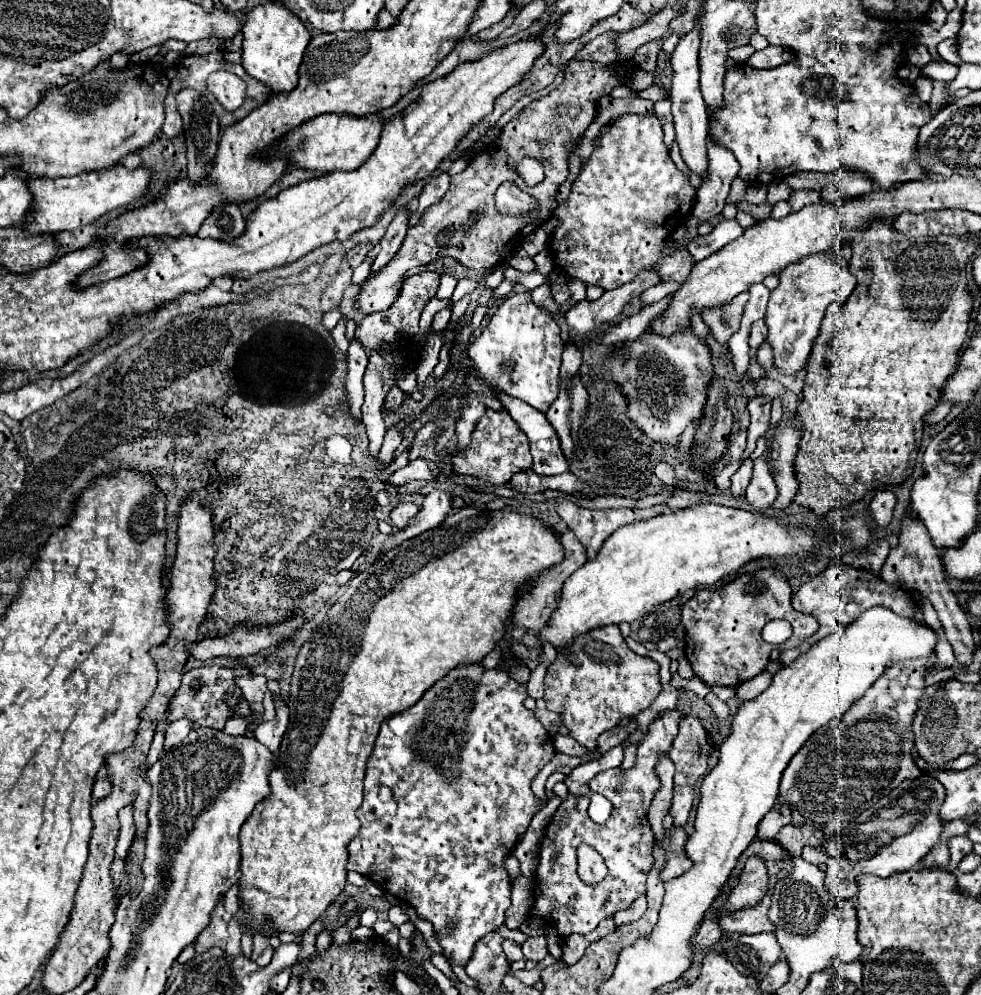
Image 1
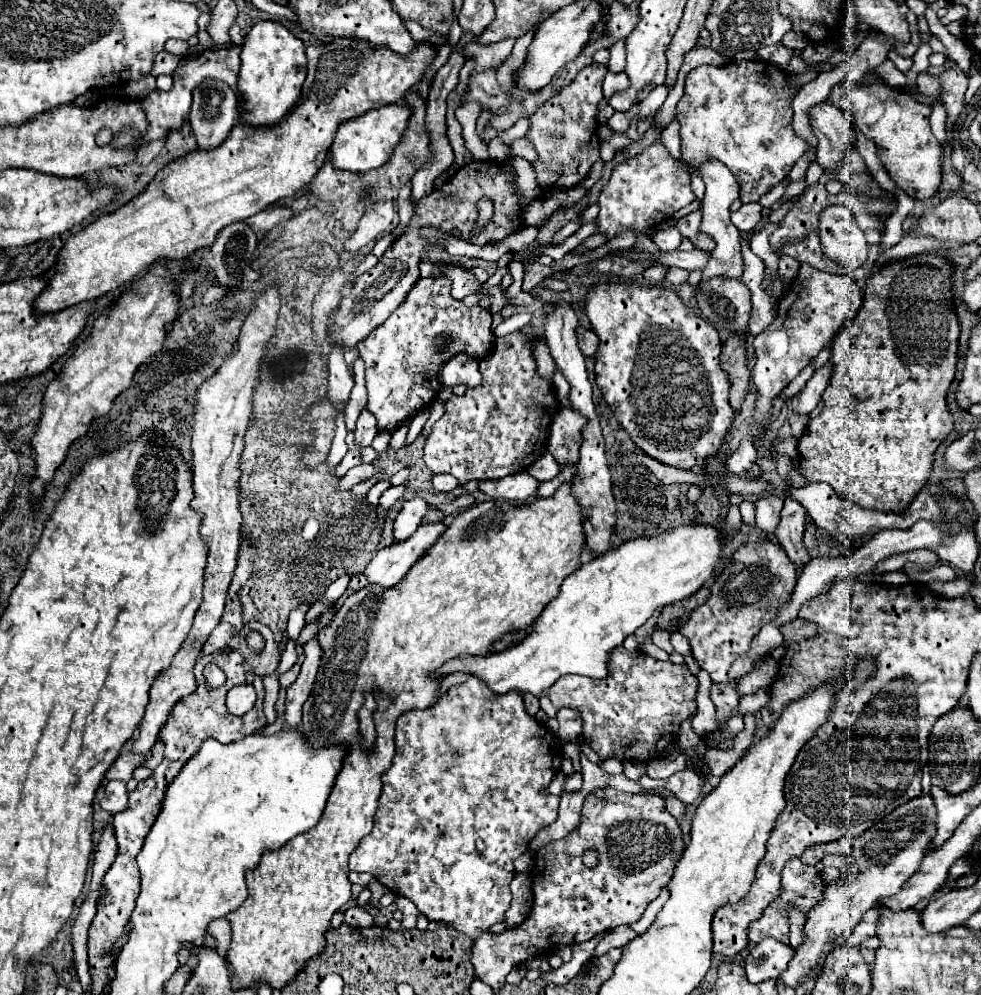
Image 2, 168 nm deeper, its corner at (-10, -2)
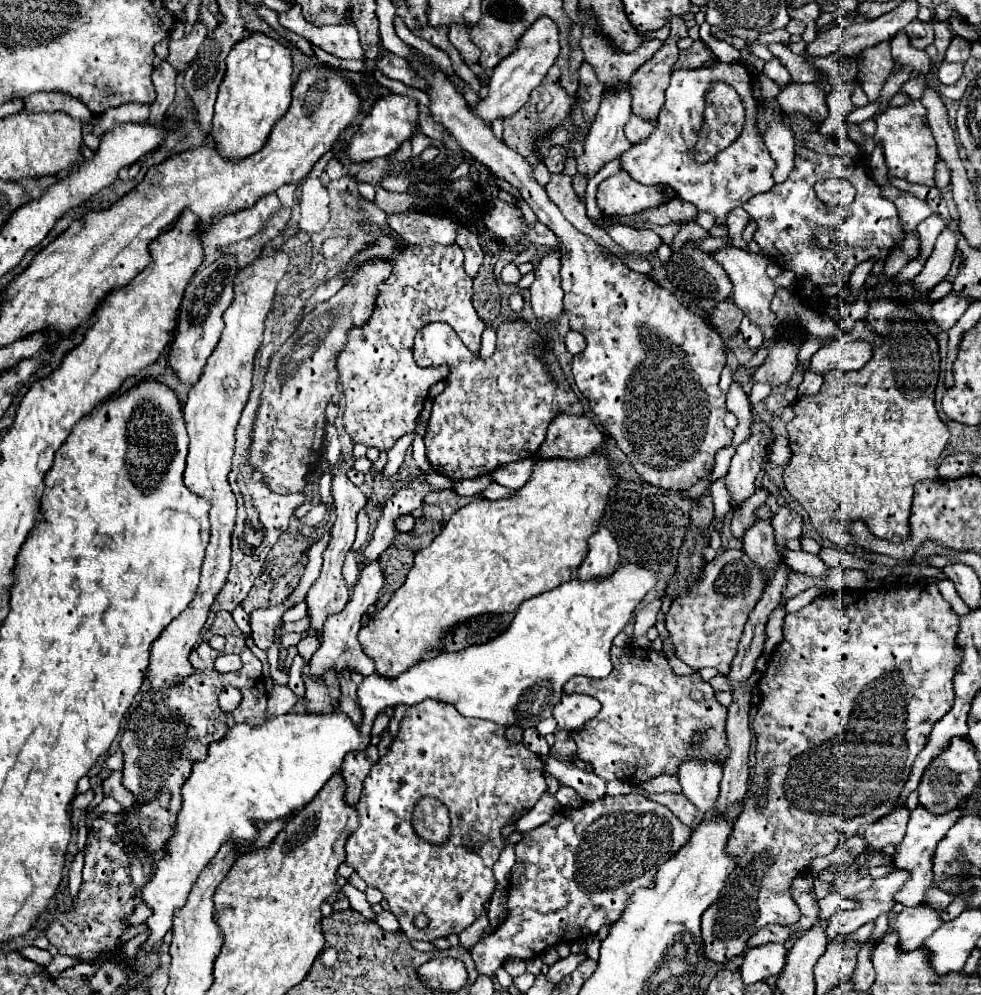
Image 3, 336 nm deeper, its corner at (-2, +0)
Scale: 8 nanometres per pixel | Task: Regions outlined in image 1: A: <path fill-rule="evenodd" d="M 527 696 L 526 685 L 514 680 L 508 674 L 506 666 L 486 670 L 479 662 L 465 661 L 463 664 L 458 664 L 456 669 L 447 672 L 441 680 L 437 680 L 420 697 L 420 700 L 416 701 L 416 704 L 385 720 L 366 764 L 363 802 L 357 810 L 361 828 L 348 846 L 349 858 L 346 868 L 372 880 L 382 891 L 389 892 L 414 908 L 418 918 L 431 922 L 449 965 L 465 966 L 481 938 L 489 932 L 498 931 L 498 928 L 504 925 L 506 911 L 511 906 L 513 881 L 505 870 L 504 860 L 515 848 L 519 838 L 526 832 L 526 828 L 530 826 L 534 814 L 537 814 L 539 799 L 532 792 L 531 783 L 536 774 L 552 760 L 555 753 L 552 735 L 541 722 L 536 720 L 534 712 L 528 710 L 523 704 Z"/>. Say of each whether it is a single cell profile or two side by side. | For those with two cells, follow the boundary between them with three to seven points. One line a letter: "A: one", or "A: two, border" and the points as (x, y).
A: one

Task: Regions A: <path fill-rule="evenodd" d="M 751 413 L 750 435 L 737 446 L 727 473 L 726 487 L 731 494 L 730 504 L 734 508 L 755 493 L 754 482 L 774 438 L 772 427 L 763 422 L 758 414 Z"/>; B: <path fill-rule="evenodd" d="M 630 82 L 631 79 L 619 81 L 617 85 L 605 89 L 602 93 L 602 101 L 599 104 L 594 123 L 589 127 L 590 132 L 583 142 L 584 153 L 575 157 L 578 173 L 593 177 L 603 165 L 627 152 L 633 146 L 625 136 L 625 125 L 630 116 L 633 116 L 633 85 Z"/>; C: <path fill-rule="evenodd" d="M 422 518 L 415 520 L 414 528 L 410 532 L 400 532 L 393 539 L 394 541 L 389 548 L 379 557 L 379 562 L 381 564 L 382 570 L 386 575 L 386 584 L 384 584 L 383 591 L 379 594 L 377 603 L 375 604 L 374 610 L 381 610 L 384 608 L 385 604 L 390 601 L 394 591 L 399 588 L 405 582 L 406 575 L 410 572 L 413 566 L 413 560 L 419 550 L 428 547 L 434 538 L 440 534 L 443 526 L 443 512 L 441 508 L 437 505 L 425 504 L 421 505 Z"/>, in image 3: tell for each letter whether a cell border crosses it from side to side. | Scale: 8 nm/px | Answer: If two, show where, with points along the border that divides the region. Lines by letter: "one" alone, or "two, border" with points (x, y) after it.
A: one
B: one
C: one

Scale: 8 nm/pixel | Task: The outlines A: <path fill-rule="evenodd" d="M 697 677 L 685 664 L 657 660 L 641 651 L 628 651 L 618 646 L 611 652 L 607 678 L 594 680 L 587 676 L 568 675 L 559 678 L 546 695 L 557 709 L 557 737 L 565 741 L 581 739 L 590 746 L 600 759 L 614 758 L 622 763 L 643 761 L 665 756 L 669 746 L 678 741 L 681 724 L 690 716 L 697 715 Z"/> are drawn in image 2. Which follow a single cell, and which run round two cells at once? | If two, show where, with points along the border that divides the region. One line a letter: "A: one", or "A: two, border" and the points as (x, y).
A: two, border (557, 710), (562, 707), (574, 707), (578, 710), (582, 721), (581, 738)

